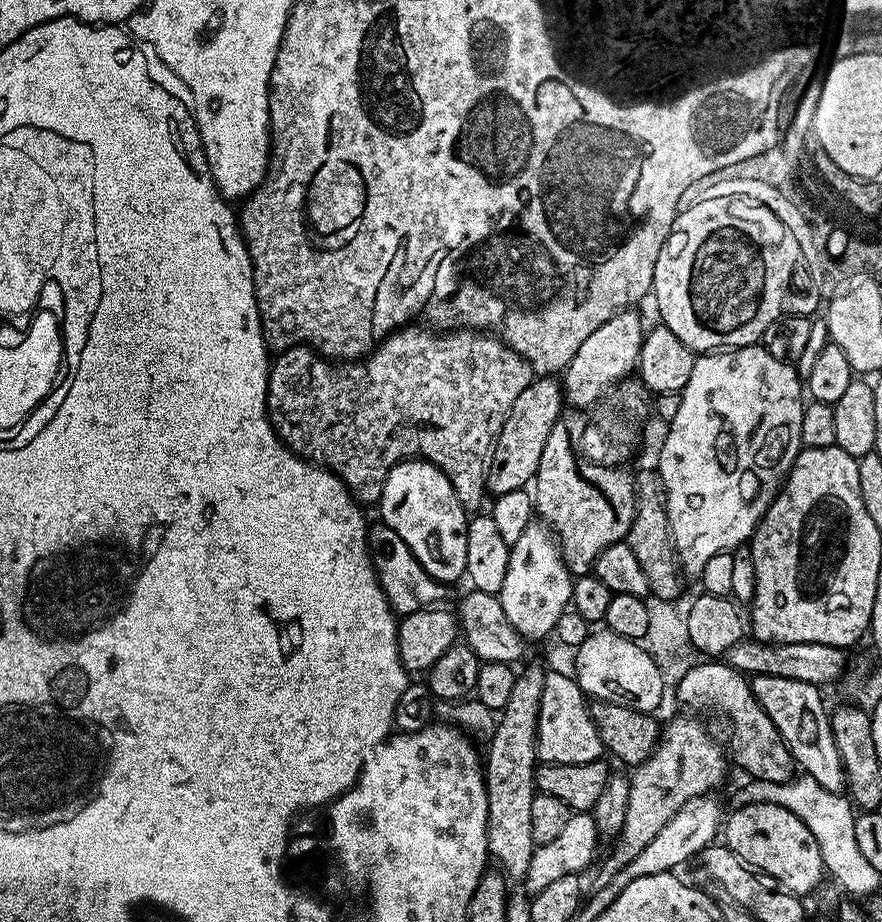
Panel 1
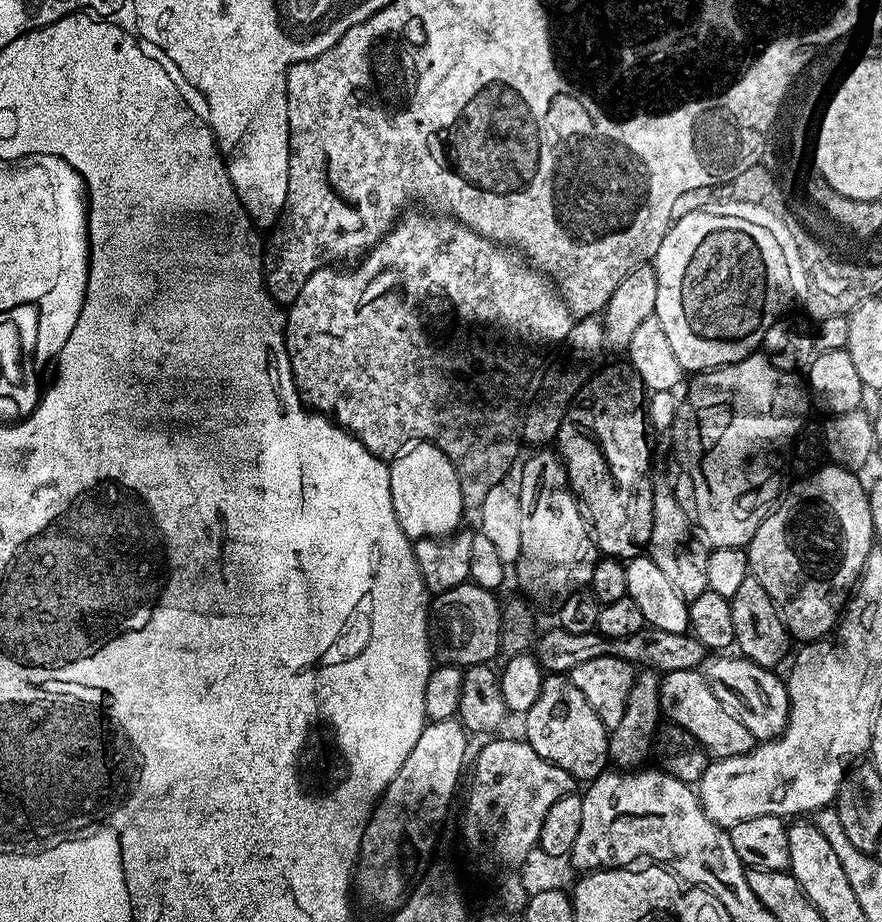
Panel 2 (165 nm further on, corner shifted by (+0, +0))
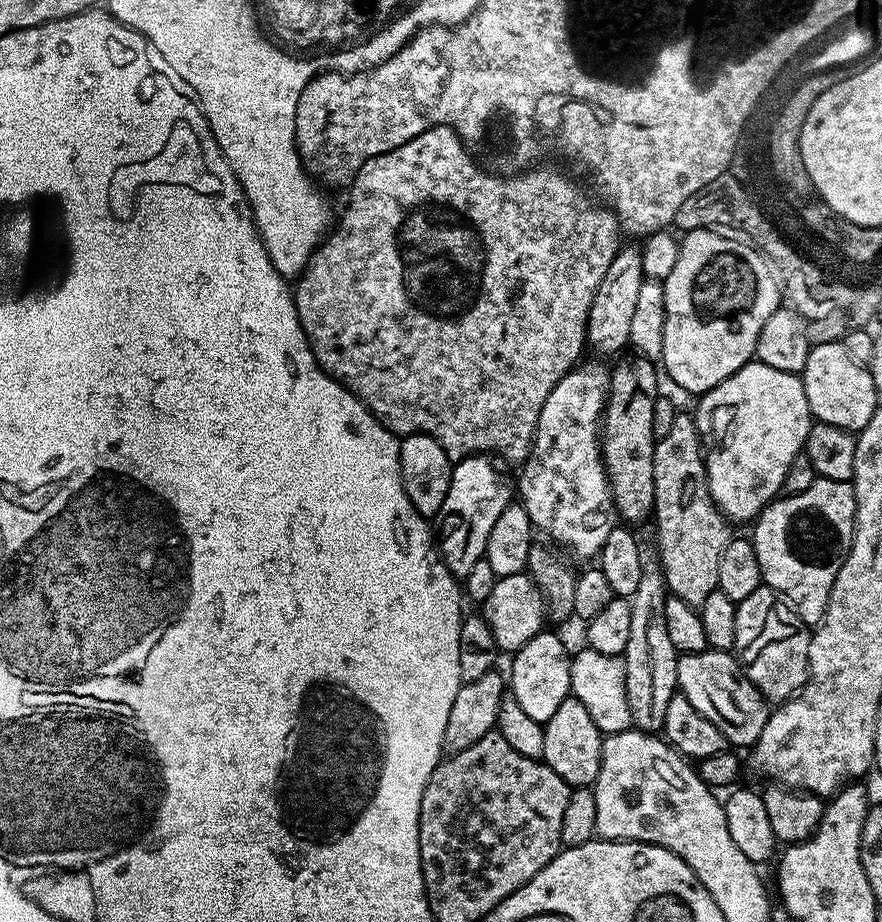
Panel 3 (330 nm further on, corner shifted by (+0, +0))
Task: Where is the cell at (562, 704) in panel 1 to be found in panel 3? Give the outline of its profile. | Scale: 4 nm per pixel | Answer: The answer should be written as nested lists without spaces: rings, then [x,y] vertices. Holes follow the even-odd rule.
[[[574,698],[566,699],[543,725],[543,763],[548,764],[550,770],[558,774],[558,778],[565,780],[569,789],[595,785],[604,753],[604,736],[598,730],[598,726],[594,726],[594,718],[590,718],[586,706],[582,706],[582,702]]]

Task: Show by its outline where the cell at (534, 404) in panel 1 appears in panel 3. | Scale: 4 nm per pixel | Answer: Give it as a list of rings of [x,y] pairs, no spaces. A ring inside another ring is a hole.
[[[620,247],[614,254],[614,262],[610,262],[610,266],[606,266],[606,274],[602,274],[602,282],[598,282],[594,302],[590,302],[586,344],[589,349],[593,348],[600,356],[613,355],[612,357],[615,357],[629,347],[632,315],[638,294],[642,291],[646,279],[643,272],[642,256],[639,247]]]

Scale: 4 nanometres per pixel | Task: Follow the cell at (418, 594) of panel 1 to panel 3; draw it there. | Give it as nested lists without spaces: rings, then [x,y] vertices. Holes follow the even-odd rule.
[[[484,454],[468,456],[464,460],[455,461],[450,490],[446,494],[446,502],[442,502],[438,513],[438,547],[444,564],[450,574],[463,582],[466,574],[470,574],[474,562],[485,559],[487,540],[499,515],[513,503],[514,484],[507,480]]]

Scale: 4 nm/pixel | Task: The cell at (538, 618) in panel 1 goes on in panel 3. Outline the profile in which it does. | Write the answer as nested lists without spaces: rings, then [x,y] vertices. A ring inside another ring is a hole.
[[[583,364],[566,373],[558,386],[550,390],[550,398],[546,398],[546,406],[542,406],[542,414],[538,414],[532,451],[519,469],[518,500],[529,515],[533,529],[540,531],[541,528],[549,541],[555,542],[561,549],[569,548],[580,560],[588,560],[599,553],[606,542],[606,534],[617,527],[618,513],[616,503],[612,501],[612,487],[608,485],[608,472],[604,469],[602,455],[602,417],[604,403],[608,401],[610,372],[600,364]]]

